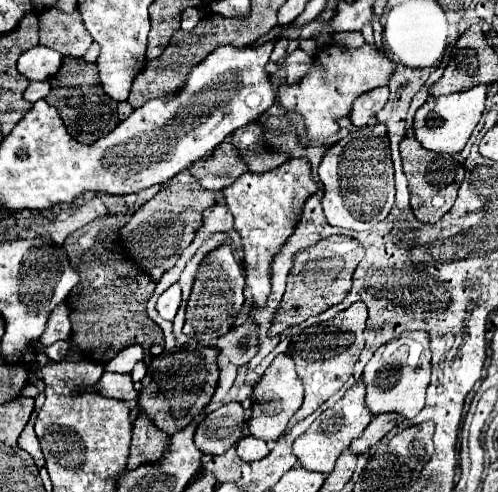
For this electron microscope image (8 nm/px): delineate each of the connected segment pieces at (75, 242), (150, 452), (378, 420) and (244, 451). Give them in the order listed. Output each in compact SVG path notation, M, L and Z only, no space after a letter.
M138 206L128 212L118 214L102 214L84 228L70 234L64 242L64 248L70 256L70 262L80 270L80 284L72 288L68 294L68 304L72 308L72 342L80 348L86 360L106 364L120 350L140 344L146 350L146 364L150 364L150 346L164 344L164 334L156 322L148 318L146 302L152 296L156 282L140 270L132 260L128 260L120 246L120 228L126 226L130 214L134 214Z
M140 412L138 418L134 420L128 470L134 470L144 462L158 462L158 458L166 446L164 440L166 440L164 432L156 430L156 426L152 426L152 420L148 418L148 414Z
M380 414L380 416L374 416L372 422L366 426L366 430L352 440L350 448L356 452L356 454L362 454L366 452L370 446L374 446L378 440L382 440L398 422L398 416L396 414Z
M246 436L242 440L238 440L238 448L236 448L238 456L244 460L244 462L256 462L256 460L262 460L268 456L270 448L264 440L258 440L254 436Z

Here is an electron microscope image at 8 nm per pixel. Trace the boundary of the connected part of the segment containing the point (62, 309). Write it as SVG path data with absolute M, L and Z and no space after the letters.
M62 302L60 306L56 306L56 310L52 310L46 328L44 328L44 336L40 336L40 342L44 346L56 342L56 340L68 340L70 338L70 322L68 322L68 304Z

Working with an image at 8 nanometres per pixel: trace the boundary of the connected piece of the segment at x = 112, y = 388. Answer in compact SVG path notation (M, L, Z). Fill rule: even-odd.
M104 372L100 382L96 384L96 390L102 396L118 398L118 400L136 400L138 392L134 390L130 374L118 374L118 372Z

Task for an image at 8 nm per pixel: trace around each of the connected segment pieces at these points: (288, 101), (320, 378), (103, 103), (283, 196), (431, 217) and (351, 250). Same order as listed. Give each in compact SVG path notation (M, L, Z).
M364 44L358 50L326 46L326 48L318 48L310 72L300 82L280 86L278 98L286 110L304 116L310 138L318 142L326 142L326 138L338 132L336 118L348 116L352 102L360 94L376 86L386 86L392 72L394 72L394 62L386 54L380 54L376 48L370 48L368 44Z
M354 302L348 310L338 312L332 320L314 324L310 328L304 328L300 334L292 336L290 342L290 356L296 362L296 370L300 380L304 382L306 396L300 410L290 420L288 428L292 428L298 420L312 414L320 404L324 404L330 396L334 396L342 384L350 378L352 368L364 348L364 328L366 328L368 310L364 302Z
M66 56L62 60L60 70L52 78L52 90L46 98L48 104L58 108L58 114L68 130L68 134L84 144L92 144L106 136L110 130L118 126L118 114L116 114L116 100L108 98L98 82L98 70L94 64L86 62L84 58L72 58Z
M292 158L282 166L272 168L264 174L246 172L238 180L234 180L232 186L226 186L226 190L220 192L224 204L234 214L234 228L240 234L244 246L244 262L246 262L244 296L248 308L266 306L266 298L272 290L270 284L272 258L276 250L280 250L280 246L284 246L284 242L288 242L288 238L292 236L296 222L300 222L300 212L304 210L306 198L316 192L318 184L312 178L312 168L306 158Z
M404 138L400 142L400 154L404 162L404 174L410 186L410 206L420 222L438 222L454 204L460 182L464 180L464 166L450 154L436 154L420 146L416 138Z
M330 236L320 240L316 246L298 252L294 258L294 268L288 276L286 294L280 304L278 316L272 324L270 336L282 334L288 326L300 324L306 318L318 316L330 306L340 304L352 290L352 274L362 258L364 258L362 244L350 236Z

